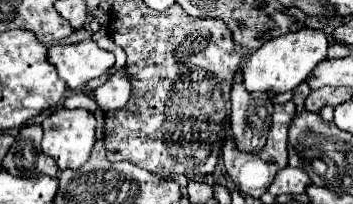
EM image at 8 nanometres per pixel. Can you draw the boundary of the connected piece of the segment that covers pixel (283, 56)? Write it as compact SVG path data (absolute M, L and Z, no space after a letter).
M301 28L293 34L285 34L265 42L259 50L249 54L243 64L241 74L243 74L245 90L275 92L275 94L295 90L311 74L313 66L317 66L317 62L321 62L327 56L327 48L329 48L329 42L325 32L311 30L311 28Z

